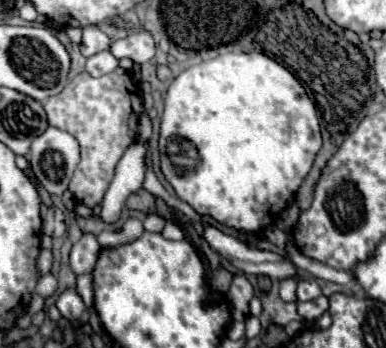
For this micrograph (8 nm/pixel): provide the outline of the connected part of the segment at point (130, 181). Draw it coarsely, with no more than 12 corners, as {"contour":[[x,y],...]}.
{"contour":[[133,142],[103,196],[101,218],[115,222],[143,186],[145,144]]}

